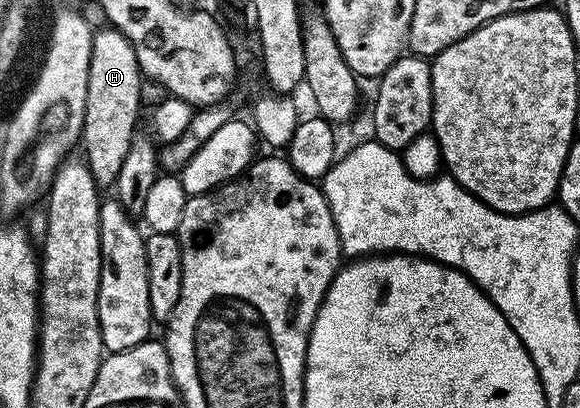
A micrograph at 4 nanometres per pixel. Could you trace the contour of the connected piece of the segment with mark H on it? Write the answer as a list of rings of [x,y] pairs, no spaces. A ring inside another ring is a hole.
[[[103,27],[92,36],[91,62],[89,63],[89,83],[87,84],[87,98],[85,99],[85,123],[83,124],[83,136],[81,149],[87,152],[85,162],[92,177],[100,190],[112,188],[121,171],[121,162],[125,160],[125,154],[129,152],[129,143],[137,136],[135,124],[139,121],[141,104],[139,92],[144,78],[137,63],[137,55],[133,51],[131,41],[119,29]]]

